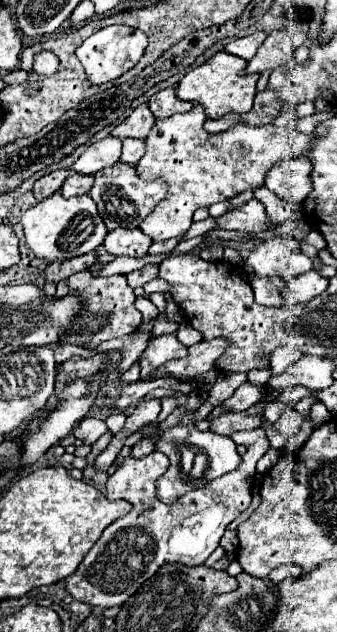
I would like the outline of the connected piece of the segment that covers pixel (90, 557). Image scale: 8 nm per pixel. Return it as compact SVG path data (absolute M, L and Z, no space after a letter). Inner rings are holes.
M259 428L257 434L239 432L237 440L247 442L249 446L249 450L243 454L241 466L235 472L213 480L201 490L187 492L173 504L163 504L155 496L155 480L167 472L169 458L157 450L143 458L127 456L117 472L107 480L107 498L123 498L133 504L133 510L105 528L97 544L93 544L93 548L85 554L75 574L65 578L67 592L75 600L81 600L89 606L121 606L163 564L203 564L219 546L227 526L251 504L251 486L257 472L255 464L269 450L269 440L263 428Z

